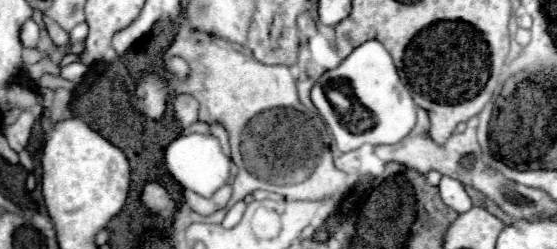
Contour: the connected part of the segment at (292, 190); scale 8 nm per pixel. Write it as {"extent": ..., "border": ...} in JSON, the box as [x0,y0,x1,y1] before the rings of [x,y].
{"extent":[132,37,346,209],"border":[[[176,37],[164,51],[164,59],[174,55],[188,61],[192,69],[188,81],[178,81],[170,73],[166,73],[166,79],[154,73],[142,75],[132,101],[146,117],[160,119],[170,91],[172,97],[190,93],[200,103],[200,121],[218,121],[228,129],[238,175],[232,183],[234,193],[226,209],[256,189],[282,193],[296,201],[324,201],[346,185],[346,175],[332,163],[330,135],[326,129],[320,129],[320,119],[312,117],[300,103],[296,79],[286,65],[264,65],[228,43],[218,43],[212,49],[212,43],[198,43],[194,37]]]}

